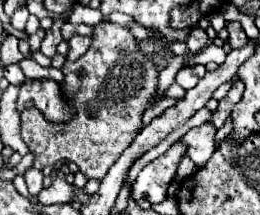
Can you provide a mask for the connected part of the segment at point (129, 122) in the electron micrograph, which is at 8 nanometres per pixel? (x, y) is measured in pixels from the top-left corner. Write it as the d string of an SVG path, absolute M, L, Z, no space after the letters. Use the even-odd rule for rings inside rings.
M98 23L92 37L90 49L78 61L66 61L62 67L66 75L62 89L82 89L78 101L74 101L74 105L78 105L78 121L70 125L50 125L38 109L24 109L20 113L20 137L28 149L36 153L34 169L44 169L50 167L50 163L68 159L74 161L88 179L102 179L110 165L134 141L146 103L156 95L156 65L138 53L138 41L128 29L116 23Z

